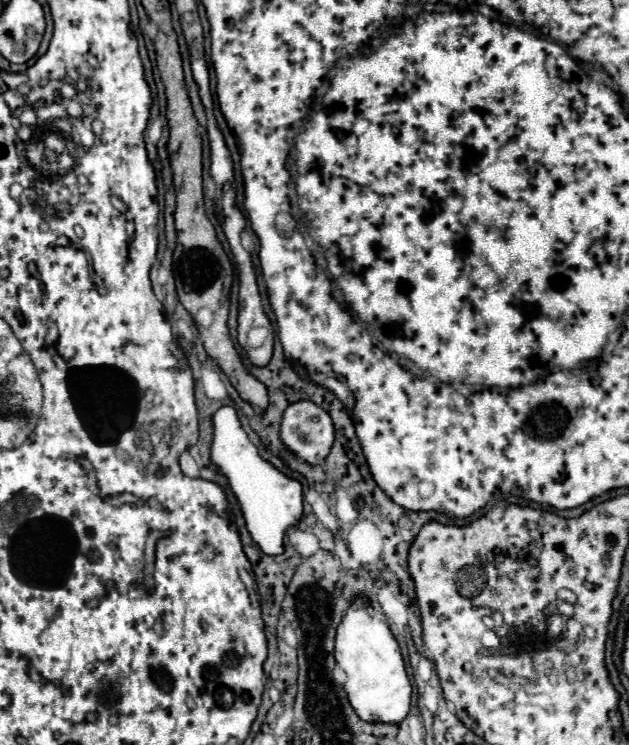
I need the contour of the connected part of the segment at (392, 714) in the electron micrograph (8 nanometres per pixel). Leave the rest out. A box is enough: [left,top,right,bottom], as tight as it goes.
[336,595,412,723]

